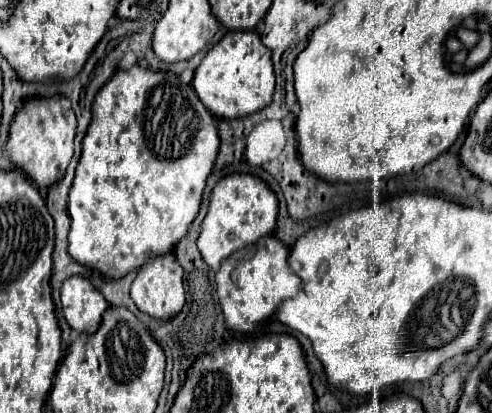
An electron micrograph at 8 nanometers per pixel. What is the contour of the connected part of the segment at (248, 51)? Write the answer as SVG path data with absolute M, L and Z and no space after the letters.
M227 32L201 60L195 70L193 88L205 108L217 118L243 118L271 104L275 74L271 50L263 46L257 32Z

